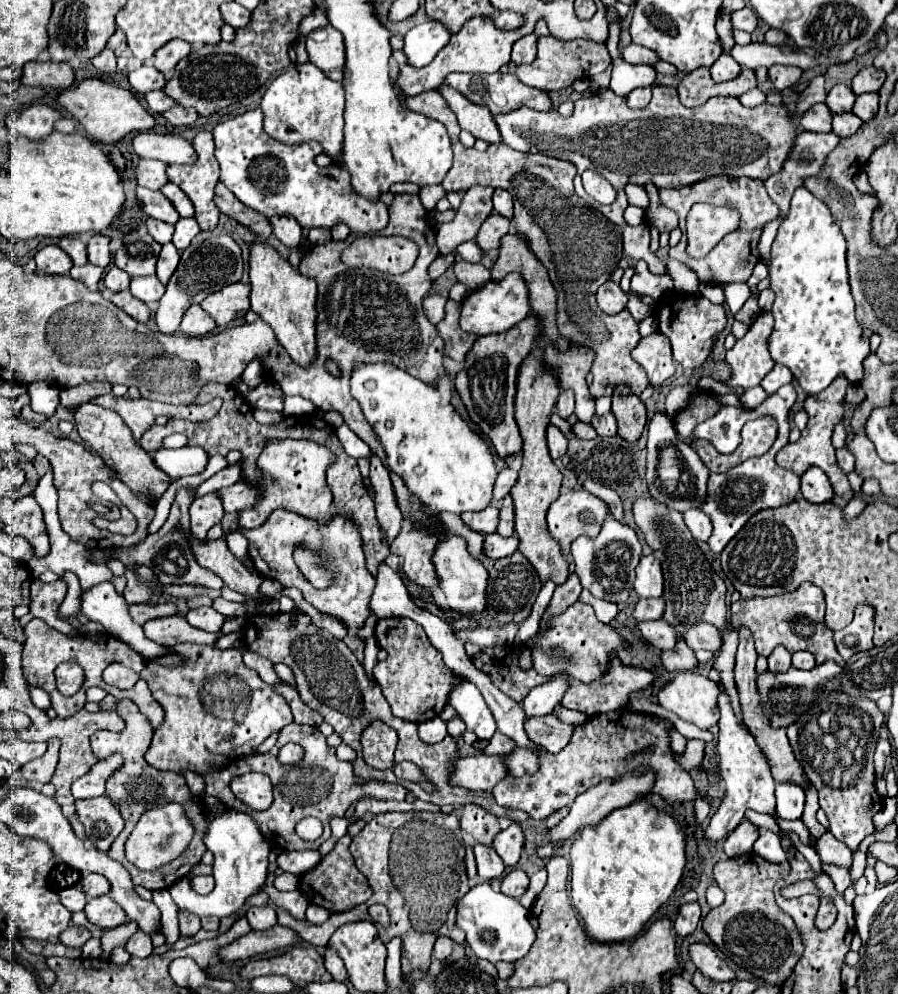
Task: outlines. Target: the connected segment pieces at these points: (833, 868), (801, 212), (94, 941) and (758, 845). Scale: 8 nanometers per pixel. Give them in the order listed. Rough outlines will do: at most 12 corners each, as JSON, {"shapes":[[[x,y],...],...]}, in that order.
{"shapes":[[[821,863],[827,875],[833,875],[837,891],[845,891],[851,883],[849,871],[837,865]],[[799,187],[769,265],[769,353],[817,395],[863,375],[845,237]],[[91,937],[83,945],[83,957],[101,957],[101,939]],[[763,831],[753,851],[763,859],[781,863],[787,855],[773,831]]]}

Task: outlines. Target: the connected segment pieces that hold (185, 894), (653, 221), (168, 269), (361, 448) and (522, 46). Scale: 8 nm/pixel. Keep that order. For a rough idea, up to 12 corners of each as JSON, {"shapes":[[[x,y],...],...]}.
{"shapes":[[[205,805],[203,843],[215,889],[189,881],[169,893],[179,909],[227,917],[267,879],[271,845],[249,813]],[[653,185],[645,211],[647,223],[661,233],[677,227],[677,213],[661,203]],[[163,245],[157,259],[157,279],[167,285],[177,269],[179,251]],[[337,427],[337,437],[349,457],[371,455],[369,445],[347,427]],[[525,35],[513,45],[511,61],[533,63],[537,55],[537,35]]]}

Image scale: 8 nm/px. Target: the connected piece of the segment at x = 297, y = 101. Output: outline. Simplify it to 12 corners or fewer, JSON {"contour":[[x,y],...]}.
{"contour":[[311,63],[273,79],[265,131],[343,147],[345,95]]}

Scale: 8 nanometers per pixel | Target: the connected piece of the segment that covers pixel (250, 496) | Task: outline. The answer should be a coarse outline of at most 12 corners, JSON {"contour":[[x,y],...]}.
{"contour":[[243,481],[219,489],[225,513],[251,507],[259,495]]}

